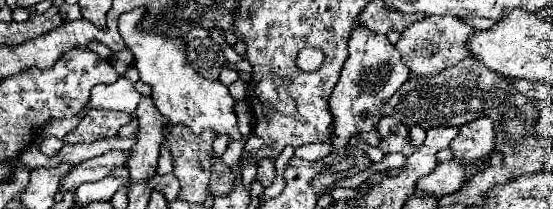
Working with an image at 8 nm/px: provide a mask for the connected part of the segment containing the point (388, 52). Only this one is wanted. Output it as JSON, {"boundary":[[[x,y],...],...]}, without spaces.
{"boundary":[[[355,25],[349,37],[349,59],[343,65],[341,77],[329,97],[329,107],[335,123],[335,139],[333,139],[333,151],[339,155],[337,163],[329,167],[331,173],[345,171],[353,167],[353,159],[345,155],[345,147],[351,139],[351,135],[357,135],[363,131],[375,129],[377,121],[381,119],[379,103],[381,99],[391,97],[407,79],[409,69],[401,63],[401,57],[397,49],[391,45],[387,37],[381,37],[379,33],[369,33],[369,29]]]}

